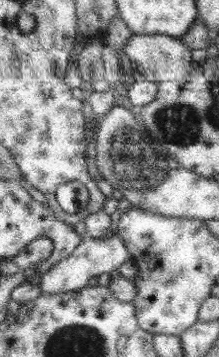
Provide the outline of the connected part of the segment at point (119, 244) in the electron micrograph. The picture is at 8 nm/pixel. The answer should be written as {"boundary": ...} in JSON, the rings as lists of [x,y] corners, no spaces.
{"boundary":[[[109,234],[101,238],[85,235],[84,242],[69,258],[61,260],[48,272],[41,274],[40,288],[44,294],[77,291],[87,287],[89,280],[93,277],[101,276],[101,274],[113,276],[129,260],[133,260],[133,253],[129,251],[129,247],[121,235]]]}

